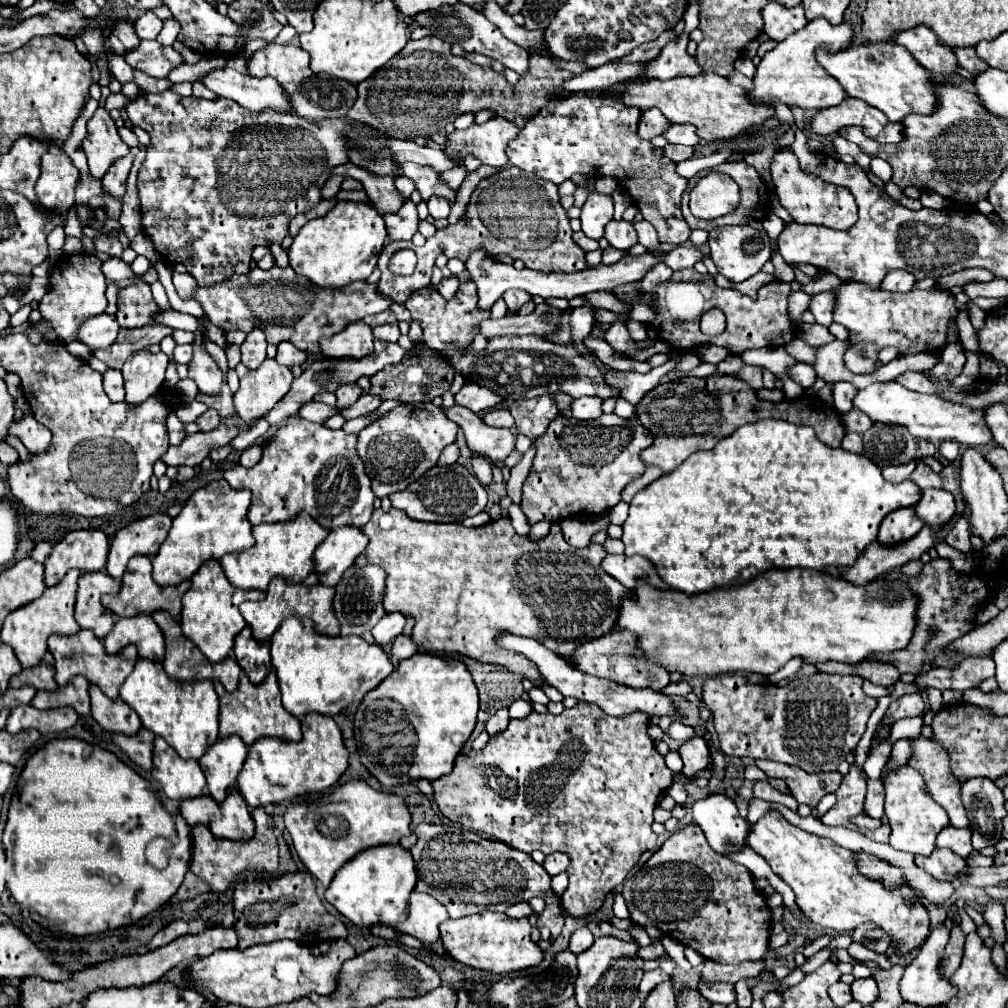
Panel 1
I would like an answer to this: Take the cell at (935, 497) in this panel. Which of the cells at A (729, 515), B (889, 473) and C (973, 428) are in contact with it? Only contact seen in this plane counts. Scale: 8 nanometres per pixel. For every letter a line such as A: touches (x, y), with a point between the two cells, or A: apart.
A: touches (919, 499)
B: apart
C: apart

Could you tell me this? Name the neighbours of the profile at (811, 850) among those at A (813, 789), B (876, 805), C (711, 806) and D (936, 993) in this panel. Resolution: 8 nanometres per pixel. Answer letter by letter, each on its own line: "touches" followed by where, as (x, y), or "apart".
A: apart
B: apart
C: touches (748, 833)
D: touches (925, 939)

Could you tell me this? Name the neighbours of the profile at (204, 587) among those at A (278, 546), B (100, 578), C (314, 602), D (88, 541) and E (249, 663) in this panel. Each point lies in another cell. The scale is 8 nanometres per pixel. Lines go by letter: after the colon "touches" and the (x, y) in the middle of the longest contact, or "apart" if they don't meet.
A: touches (233, 585)
B: apart
C: touches (245, 601)
D: apart
E: touches (235, 637)

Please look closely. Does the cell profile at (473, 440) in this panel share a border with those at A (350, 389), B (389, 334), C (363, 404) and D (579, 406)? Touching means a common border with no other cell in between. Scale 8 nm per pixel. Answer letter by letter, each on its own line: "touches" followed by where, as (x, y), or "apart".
A: apart
B: apart
C: apart
D: apart

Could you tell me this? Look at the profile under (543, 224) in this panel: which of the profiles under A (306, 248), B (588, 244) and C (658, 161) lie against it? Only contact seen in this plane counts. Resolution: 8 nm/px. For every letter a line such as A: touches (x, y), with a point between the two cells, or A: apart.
A: touches (380, 252)
B: touches (577, 243)
C: touches (534, 174)

